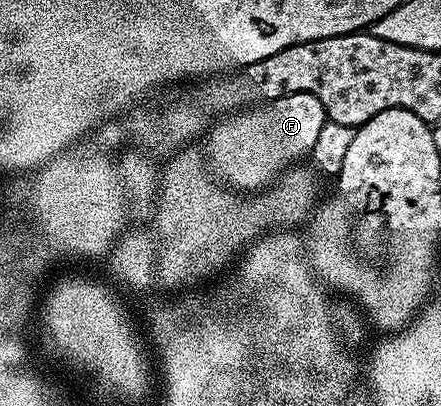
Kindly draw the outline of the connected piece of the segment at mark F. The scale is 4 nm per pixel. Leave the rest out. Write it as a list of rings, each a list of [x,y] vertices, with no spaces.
[[[289,94],[280,100],[265,102],[262,106],[252,106],[237,114],[228,114],[217,119],[218,122],[205,135],[204,157],[219,182],[238,192],[257,192],[270,185],[284,170],[301,163],[311,153],[313,144],[328,121],[320,100],[311,94]]]

